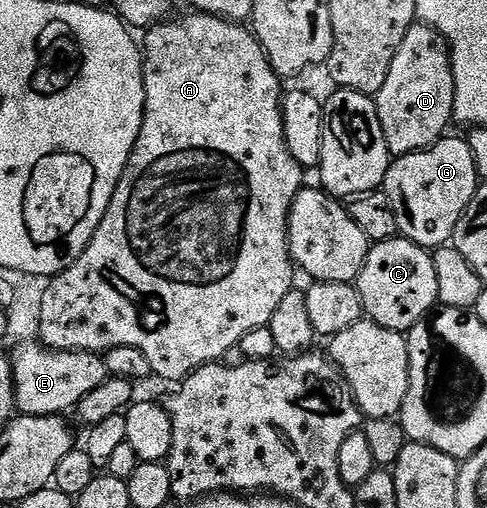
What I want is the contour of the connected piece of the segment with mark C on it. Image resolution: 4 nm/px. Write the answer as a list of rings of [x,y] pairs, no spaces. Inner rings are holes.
[[[393,238],[373,243],[369,247],[368,257],[362,266],[360,276],[354,283],[357,290],[360,291],[365,317],[386,330],[407,334],[412,331],[419,320],[429,315],[438,304],[438,274],[434,274],[432,252],[412,240]]]

